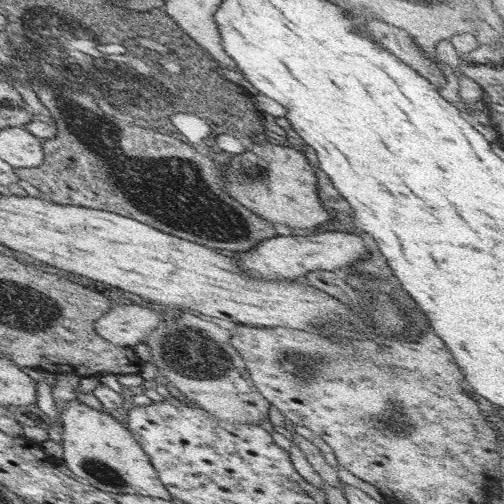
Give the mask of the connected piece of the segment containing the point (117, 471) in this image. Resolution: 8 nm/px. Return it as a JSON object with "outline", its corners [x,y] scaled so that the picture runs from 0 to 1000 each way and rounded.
{"outline":[[[155,792],[127,800],[123,810],[115,806],[115,817],[121,821],[125,849],[121,875],[125,887],[123,917],[131,919],[151,944],[175,952],[187,968],[220,982],[278,980],[278,984],[306,984],[306,988],[321,988],[321,992],[337,992],[341,996],[343,980],[317,954],[313,935],[296,915],[290,897],[266,873],[258,851],[228,817],[187,813],[187,810],[179,810],[179,806],[159,798]]]}

